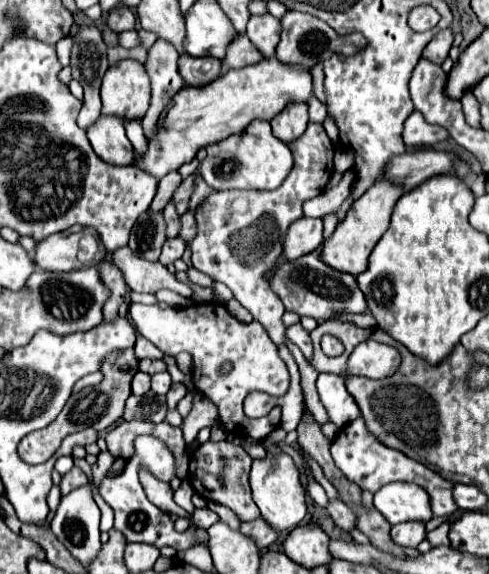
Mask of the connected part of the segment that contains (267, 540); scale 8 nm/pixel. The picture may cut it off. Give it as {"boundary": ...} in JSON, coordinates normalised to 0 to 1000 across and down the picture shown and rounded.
{"boundary":[[[526,901],[526,904],[517,904],[517,908],[505,908],[505,911],[493,911],[489,925],[505,929],[509,936],[517,936],[517,939],[526,943],[530,956],[550,953],[550,949],[571,936],[571,929],[566,929],[550,911],[538,911],[534,901]]]}

